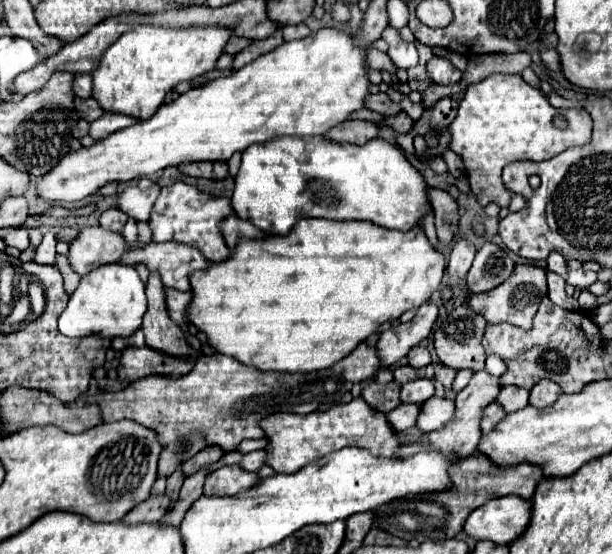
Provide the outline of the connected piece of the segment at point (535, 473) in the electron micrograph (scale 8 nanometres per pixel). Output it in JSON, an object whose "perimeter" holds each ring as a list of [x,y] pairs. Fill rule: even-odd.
{"perimeter":[[[473,455],[471,459],[463,459],[459,463],[453,463],[447,473],[451,479],[451,489],[439,491],[433,497],[433,501],[439,503],[441,507],[445,507],[445,511],[447,511],[447,519],[441,527],[447,537],[457,535],[463,529],[469,513],[473,509],[477,509],[479,505],[483,505],[485,501],[489,501],[493,497],[505,497],[505,495],[517,495],[523,499],[531,499],[537,483],[543,479],[541,467],[537,467],[537,465],[521,463],[515,467],[497,467],[485,455],[477,455],[477,457]],[[483,491],[485,491],[485,495],[483,495]]]}

